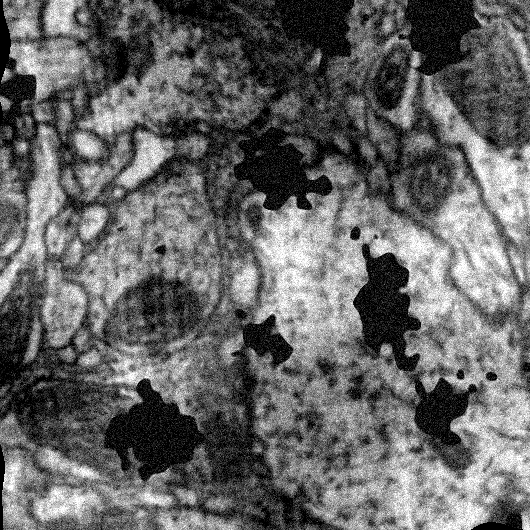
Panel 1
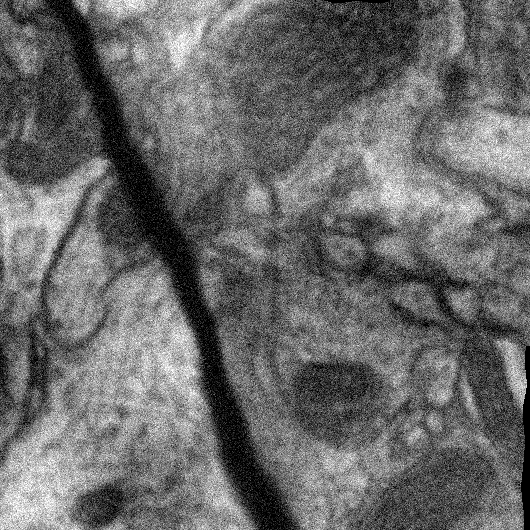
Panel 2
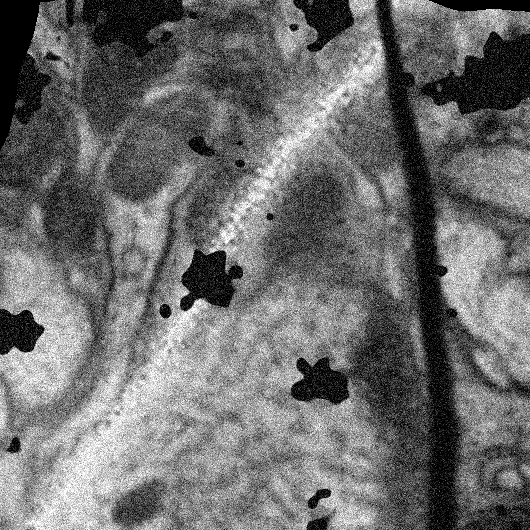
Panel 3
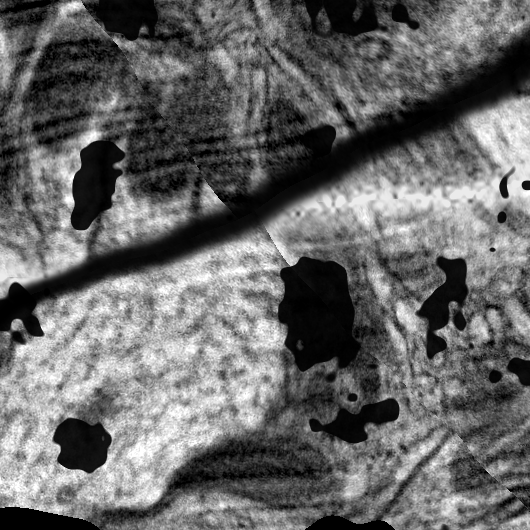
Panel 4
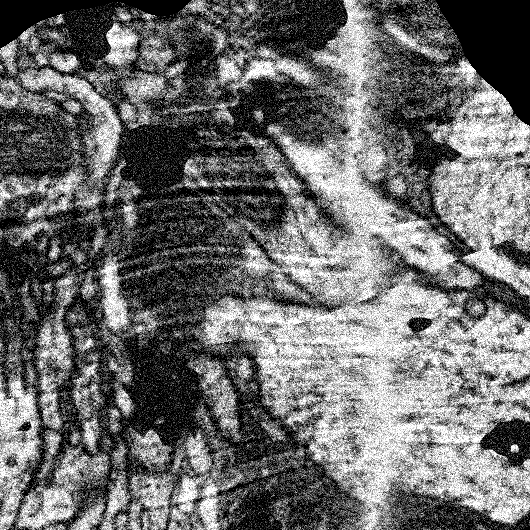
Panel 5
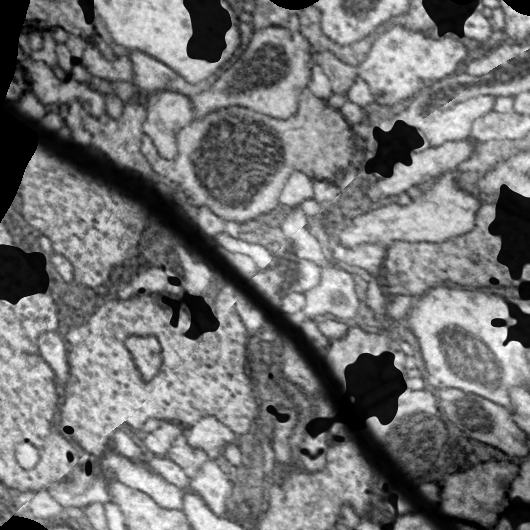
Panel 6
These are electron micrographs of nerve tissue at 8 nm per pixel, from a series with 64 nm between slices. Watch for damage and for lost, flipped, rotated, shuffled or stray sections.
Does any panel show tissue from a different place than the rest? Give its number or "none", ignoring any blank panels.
6

